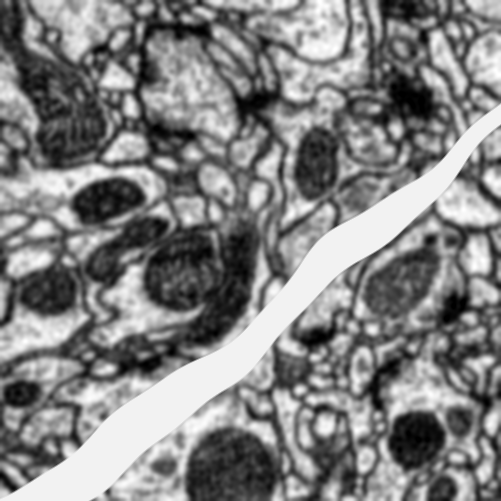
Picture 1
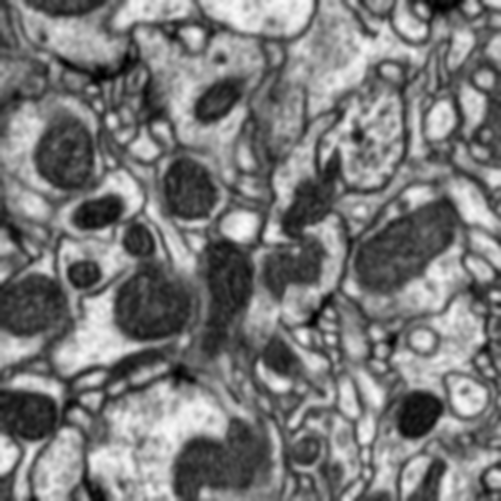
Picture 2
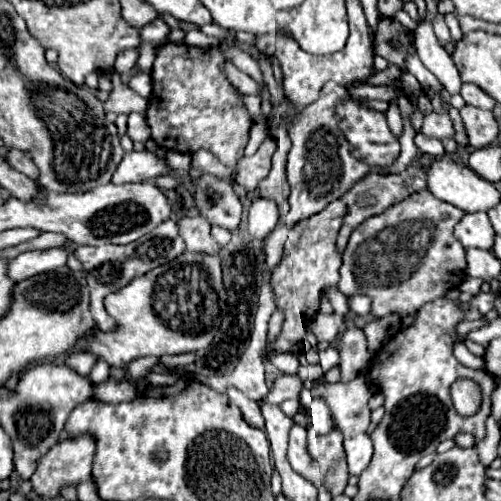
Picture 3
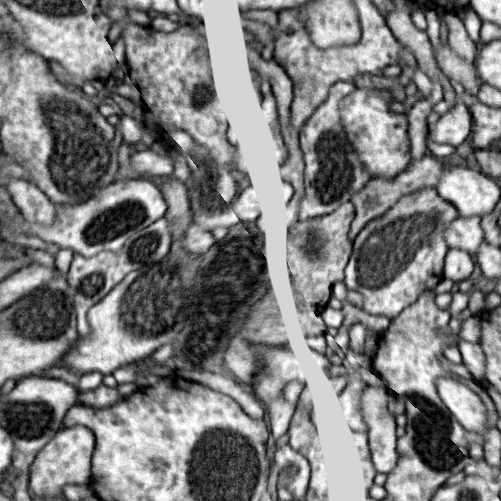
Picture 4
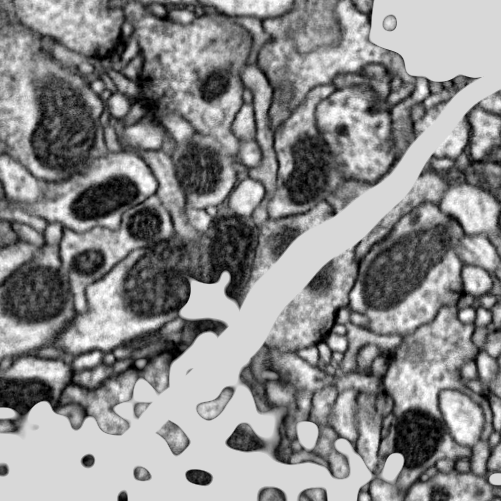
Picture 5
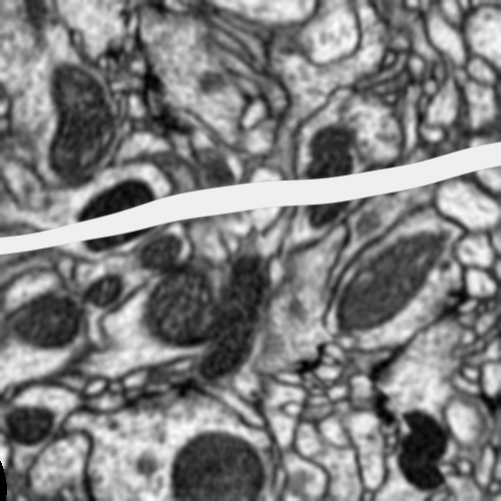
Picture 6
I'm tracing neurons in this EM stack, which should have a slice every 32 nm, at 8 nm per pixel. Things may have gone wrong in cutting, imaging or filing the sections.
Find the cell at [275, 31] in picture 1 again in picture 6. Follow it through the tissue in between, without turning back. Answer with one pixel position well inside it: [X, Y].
[333, 35]

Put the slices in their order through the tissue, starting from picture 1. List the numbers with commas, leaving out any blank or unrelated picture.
1, 3, 6, 4, 5, 2

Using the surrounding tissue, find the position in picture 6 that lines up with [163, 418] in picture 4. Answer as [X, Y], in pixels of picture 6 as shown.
[159, 422]

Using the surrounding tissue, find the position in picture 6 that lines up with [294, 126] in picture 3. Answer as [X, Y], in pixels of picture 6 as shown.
[302, 126]

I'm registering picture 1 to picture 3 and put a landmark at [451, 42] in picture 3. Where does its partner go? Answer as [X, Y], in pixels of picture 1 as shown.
[464, 42]

